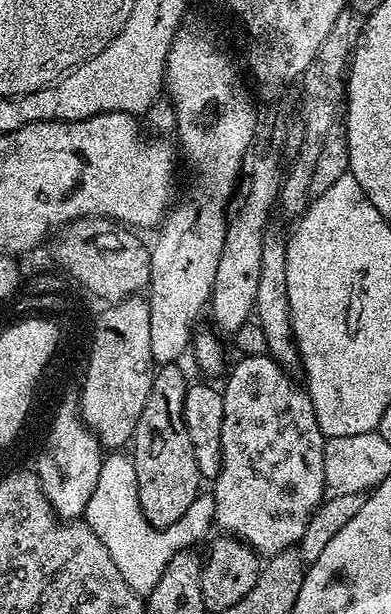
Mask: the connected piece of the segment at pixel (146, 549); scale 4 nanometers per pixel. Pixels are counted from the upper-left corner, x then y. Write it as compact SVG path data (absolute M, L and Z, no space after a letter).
M108 453L101 458L98 485L94 485L94 493L82 519L94 533L98 533L98 541L106 545L110 561L118 565L118 573L122 573L126 585L130 585L137 595L147 597L154 585L158 585L158 577L162 577L174 553L195 548L199 539L209 538L208 530L213 530L216 514L211 494L201 493L197 495L194 505L190 505L190 509L186 509L186 513L182 513L174 525L154 527L140 508L138 473L134 473L131 454Z

